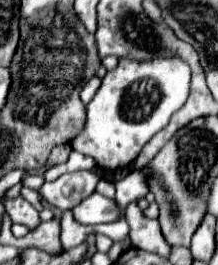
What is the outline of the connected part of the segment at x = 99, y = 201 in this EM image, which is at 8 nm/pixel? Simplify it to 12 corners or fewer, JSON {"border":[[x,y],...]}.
{"border":[[90,195],[72,211],[86,225],[112,223],[122,217],[116,199]]}

